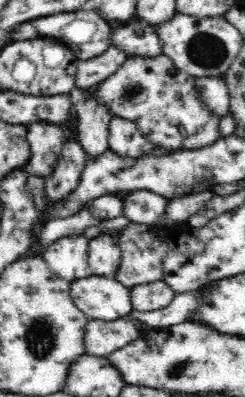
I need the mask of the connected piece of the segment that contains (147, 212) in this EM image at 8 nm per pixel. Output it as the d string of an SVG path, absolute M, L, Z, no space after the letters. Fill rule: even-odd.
M128 190L122 192L122 215L128 222L154 225L154 222L164 214L168 198L160 196L151 190Z

